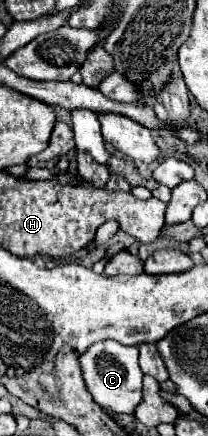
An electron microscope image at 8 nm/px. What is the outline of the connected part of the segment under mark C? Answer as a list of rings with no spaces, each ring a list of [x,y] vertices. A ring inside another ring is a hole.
[[[117,340],[95,342],[83,354],[79,354],[85,386],[101,408],[131,414],[135,406],[141,402],[141,370],[137,358],[139,358],[137,346],[125,346],[119,344]]]

